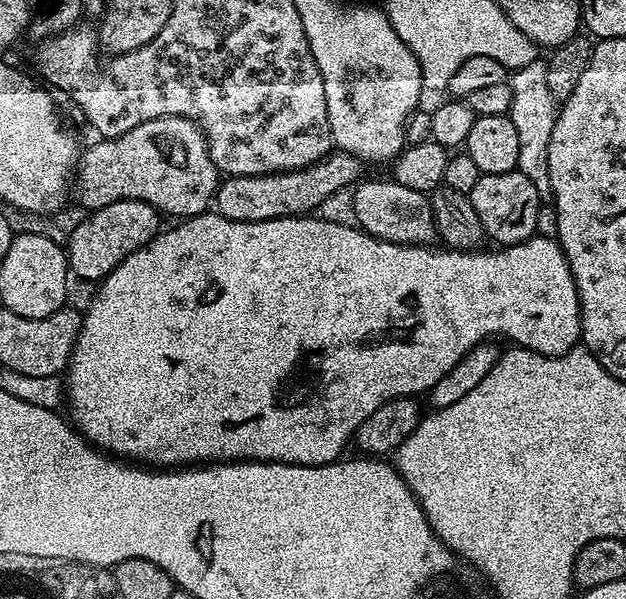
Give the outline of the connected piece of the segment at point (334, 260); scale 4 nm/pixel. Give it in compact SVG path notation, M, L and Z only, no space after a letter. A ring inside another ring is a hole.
M215 211L199 213L196 217L176 223L173 229L165 228L157 233L152 241L147 241L141 249L126 255L126 259L122 259L122 263L118 263L118 267L114 267L114 271L110 271L110 275L106 275L103 281L99 282L97 289L100 290L97 291L96 298L89 303L88 310L86 308L83 310L80 334L72 348L72 357L68 360L66 405L72 408L73 418L71 417L71 420L80 436L109 455L115 455L121 459L135 459L148 467L192 467L197 463L231 463L234 461L277 461L291 465L329 465L331 461L337 460L343 454L340 452L343 451L344 444L347 441L349 444L356 428L366 419L370 419L370 415L374 415L374 411L378 411L378 407L382 407L387 401L393 401L395 397L415 398L416 393L427 394L436 386L438 379L442 379L463 359L465 353L469 353L476 345L485 344L489 339L496 339L492 337L505 337L513 346L534 349L538 353L545 353L547 357L561 357L563 353L571 353L581 340L579 293L576 290L576 280L570 271L566 255L560 249L559 240L533 235L516 245L492 247L489 253L447 247L436 249L437 247L427 245L399 245L389 241L380 241L378 238L370 236L369 233L365 233L355 224L343 225L340 221L323 221L322 218L316 216L320 215L279 217L269 221L231 221Z

